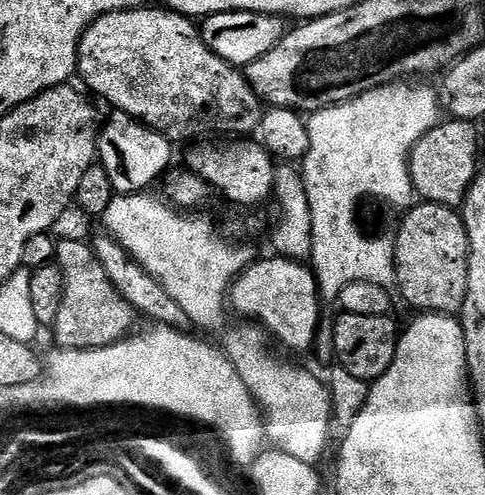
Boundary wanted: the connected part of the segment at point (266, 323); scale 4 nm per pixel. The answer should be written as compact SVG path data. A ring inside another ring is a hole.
M276 254L271 258L256 259L243 269L231 286L230 307L243 315L240 317L258 324L276 341L279 339L289 351L307 352L314 346L315 335L319 332L321 301L315 273L306 263Z

